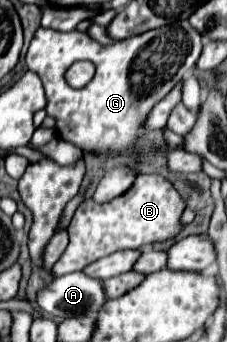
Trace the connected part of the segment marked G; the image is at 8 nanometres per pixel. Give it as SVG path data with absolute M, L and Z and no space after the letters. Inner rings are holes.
M178 19L174 25L166 25L162 29L150 29L142 35L134 35L134 37L116 41L112 45L100 45L80 31L62 33L62 31L40 27L26 53L26 65L44 83L46 99L48 99L46 113L56 117L58 137L74 143L82 151L108 149L114 153L114 151L130 151L134 147L138 131L142 129L142 123L150 113L150 109L182 81L184 73L196 65L200 53L202 53L202 35L188 23L188 19ZM82 59L88 59L96 65L96 77L86 87L72 89L66 83L64 73L72 63Z

